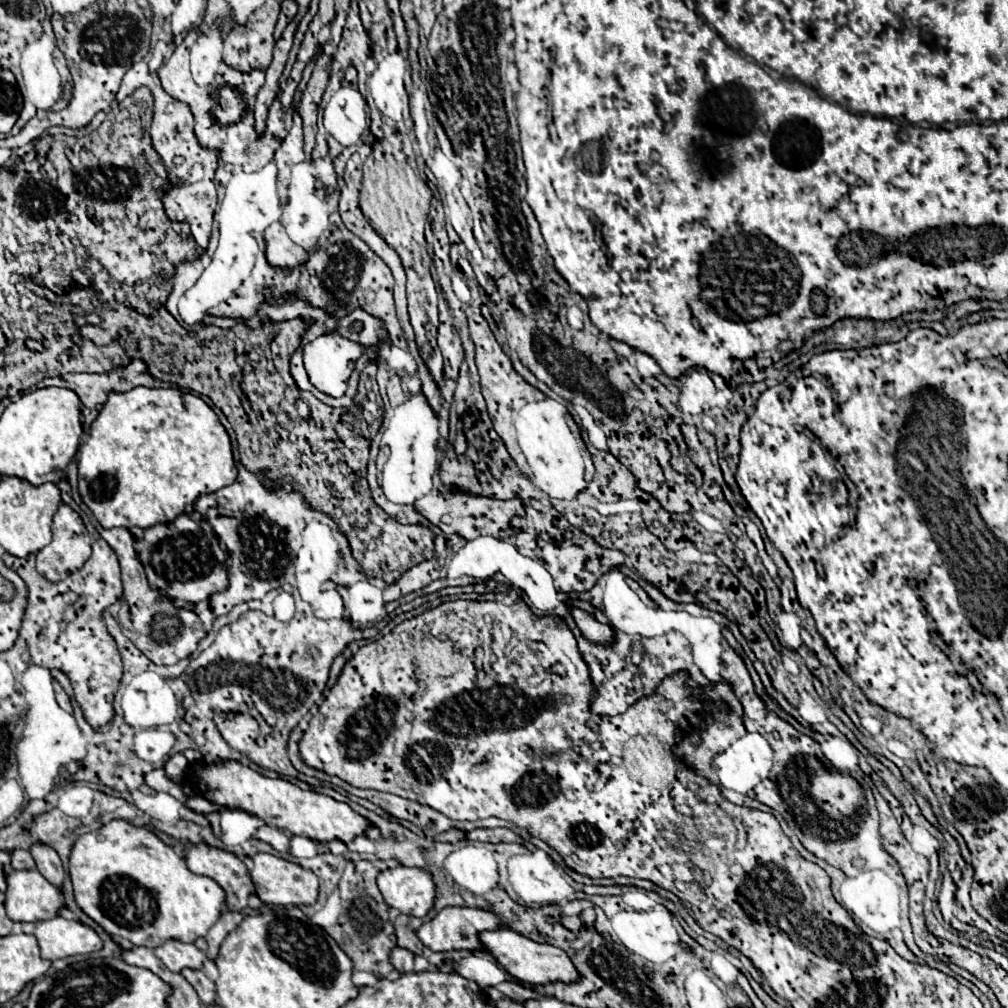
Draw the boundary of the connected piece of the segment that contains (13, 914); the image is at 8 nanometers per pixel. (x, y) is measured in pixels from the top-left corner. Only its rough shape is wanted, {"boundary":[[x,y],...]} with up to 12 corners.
{"boundary":[[38,870],[8,876],[14,922],[56,918],[62,894]]}

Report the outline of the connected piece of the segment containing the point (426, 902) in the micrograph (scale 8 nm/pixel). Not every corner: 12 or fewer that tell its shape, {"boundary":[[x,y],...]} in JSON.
{"boundary":[[388,868],[378,888],[388,906],[424,918],[436,884],[424,868]]}

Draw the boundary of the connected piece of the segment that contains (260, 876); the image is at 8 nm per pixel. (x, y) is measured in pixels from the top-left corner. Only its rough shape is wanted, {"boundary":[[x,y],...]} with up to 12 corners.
{"boundary":[[272,854],[252,858],[252,880],[264,904],[312,906],[312,870]]}

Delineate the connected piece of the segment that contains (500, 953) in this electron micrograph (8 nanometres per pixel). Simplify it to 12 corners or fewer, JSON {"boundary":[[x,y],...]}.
{"boundary":[[512,928],[480,934],[506,972],[526,984],[580,978],[570,956]]}

